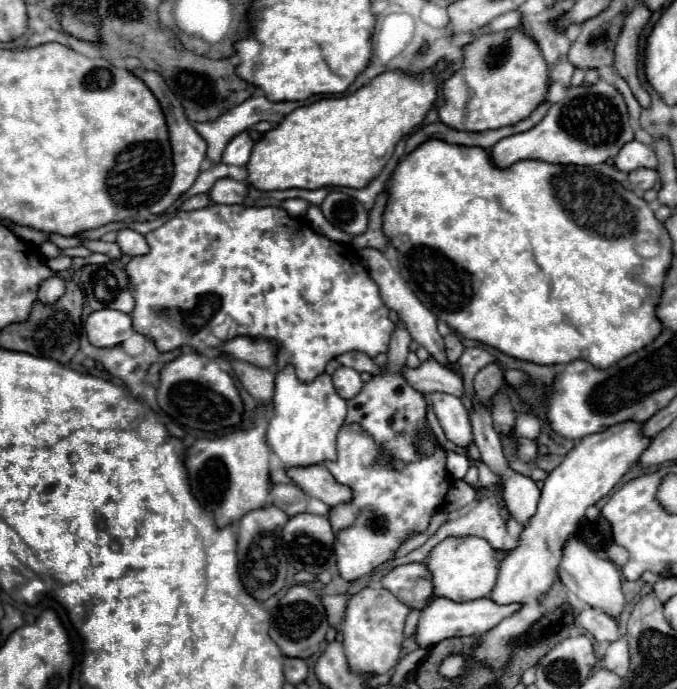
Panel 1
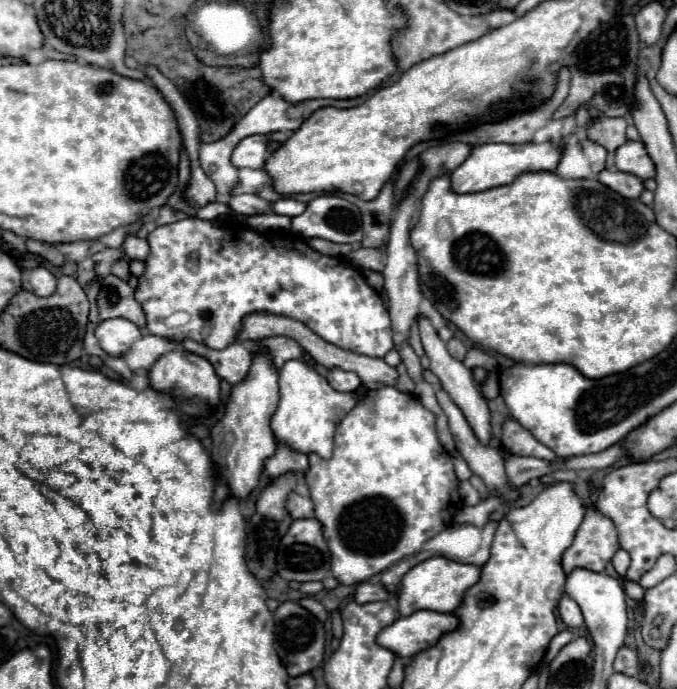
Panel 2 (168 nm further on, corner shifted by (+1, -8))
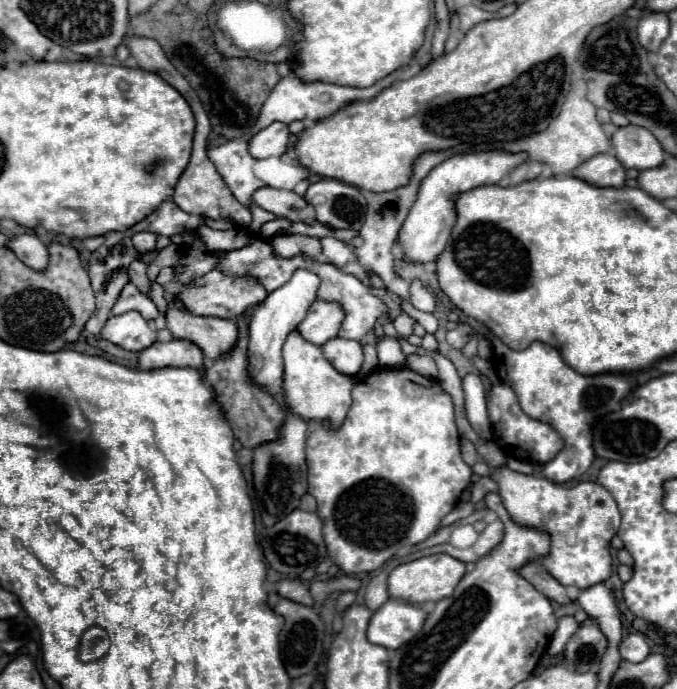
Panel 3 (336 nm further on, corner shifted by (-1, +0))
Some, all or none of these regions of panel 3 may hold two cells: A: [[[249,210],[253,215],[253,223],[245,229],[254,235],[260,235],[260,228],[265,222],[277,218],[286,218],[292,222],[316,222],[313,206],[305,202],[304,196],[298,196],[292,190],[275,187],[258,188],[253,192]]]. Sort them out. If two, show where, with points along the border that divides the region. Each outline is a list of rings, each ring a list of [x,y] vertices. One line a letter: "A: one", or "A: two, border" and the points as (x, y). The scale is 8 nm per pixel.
A: two, border (252, 204), (255, 203), (278, 217)

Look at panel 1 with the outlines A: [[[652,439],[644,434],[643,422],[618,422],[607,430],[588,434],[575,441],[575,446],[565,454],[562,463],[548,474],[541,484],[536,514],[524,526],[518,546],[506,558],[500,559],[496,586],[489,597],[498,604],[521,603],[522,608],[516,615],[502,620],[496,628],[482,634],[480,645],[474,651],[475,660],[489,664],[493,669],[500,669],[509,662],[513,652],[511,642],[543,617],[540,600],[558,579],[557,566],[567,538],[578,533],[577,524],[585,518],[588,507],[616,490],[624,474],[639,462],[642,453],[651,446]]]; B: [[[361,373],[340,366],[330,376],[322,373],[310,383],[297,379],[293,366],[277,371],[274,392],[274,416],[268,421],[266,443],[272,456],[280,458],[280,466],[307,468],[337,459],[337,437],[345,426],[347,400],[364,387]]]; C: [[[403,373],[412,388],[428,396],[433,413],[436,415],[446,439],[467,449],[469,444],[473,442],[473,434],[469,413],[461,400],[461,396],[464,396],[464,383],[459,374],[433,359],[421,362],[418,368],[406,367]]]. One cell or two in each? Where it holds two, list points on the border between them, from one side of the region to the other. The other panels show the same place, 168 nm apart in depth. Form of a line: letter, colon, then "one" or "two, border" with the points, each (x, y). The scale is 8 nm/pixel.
A: one
B: two, border (331, 376), (333, 389), (341, 398), (346, 400)
C: two, border (427, 395), (434, 391), (441, 391), (460, 398)

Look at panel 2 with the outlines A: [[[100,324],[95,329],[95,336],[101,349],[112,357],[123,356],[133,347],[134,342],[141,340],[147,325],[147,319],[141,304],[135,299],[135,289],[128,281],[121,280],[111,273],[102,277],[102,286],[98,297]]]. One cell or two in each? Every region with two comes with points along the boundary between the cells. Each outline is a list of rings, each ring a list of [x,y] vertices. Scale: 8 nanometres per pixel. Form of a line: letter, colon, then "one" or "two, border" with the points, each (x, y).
A: two, border (101, 321), (112, 317), (124, 317), (130, 319), (144, 330)

